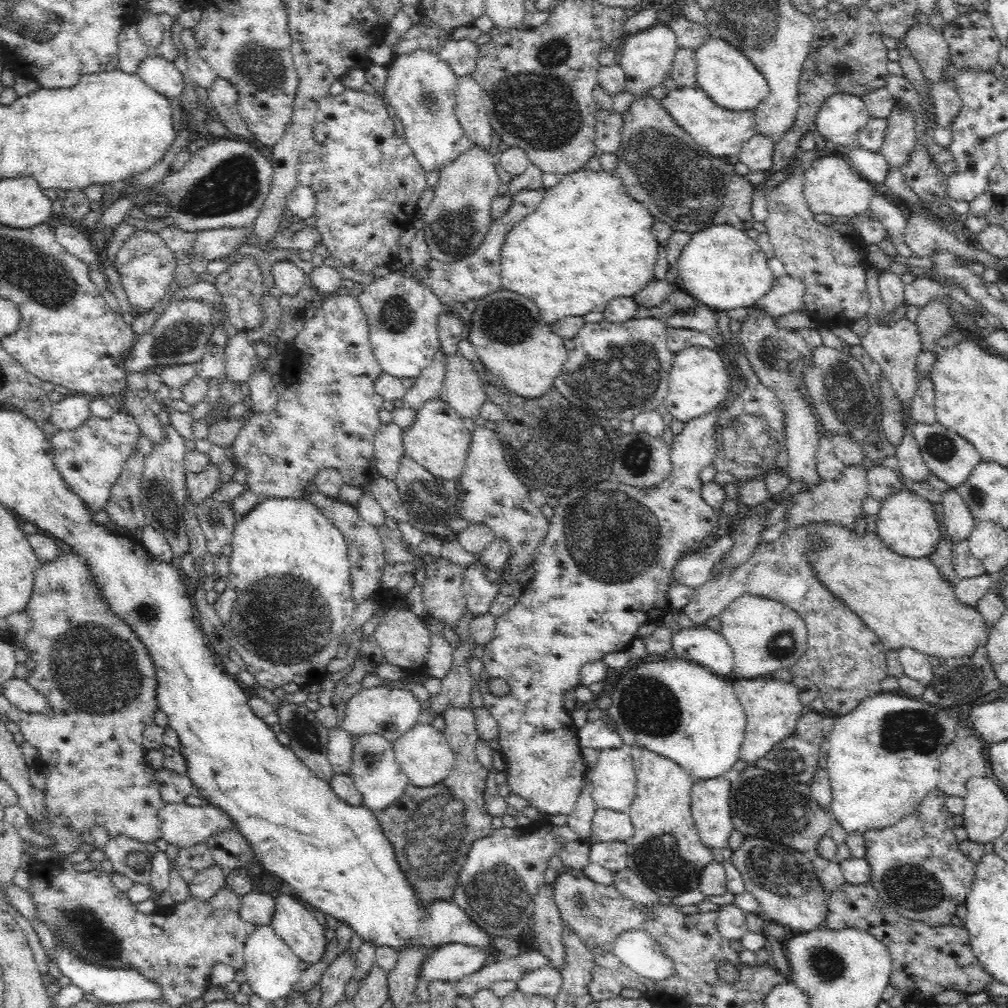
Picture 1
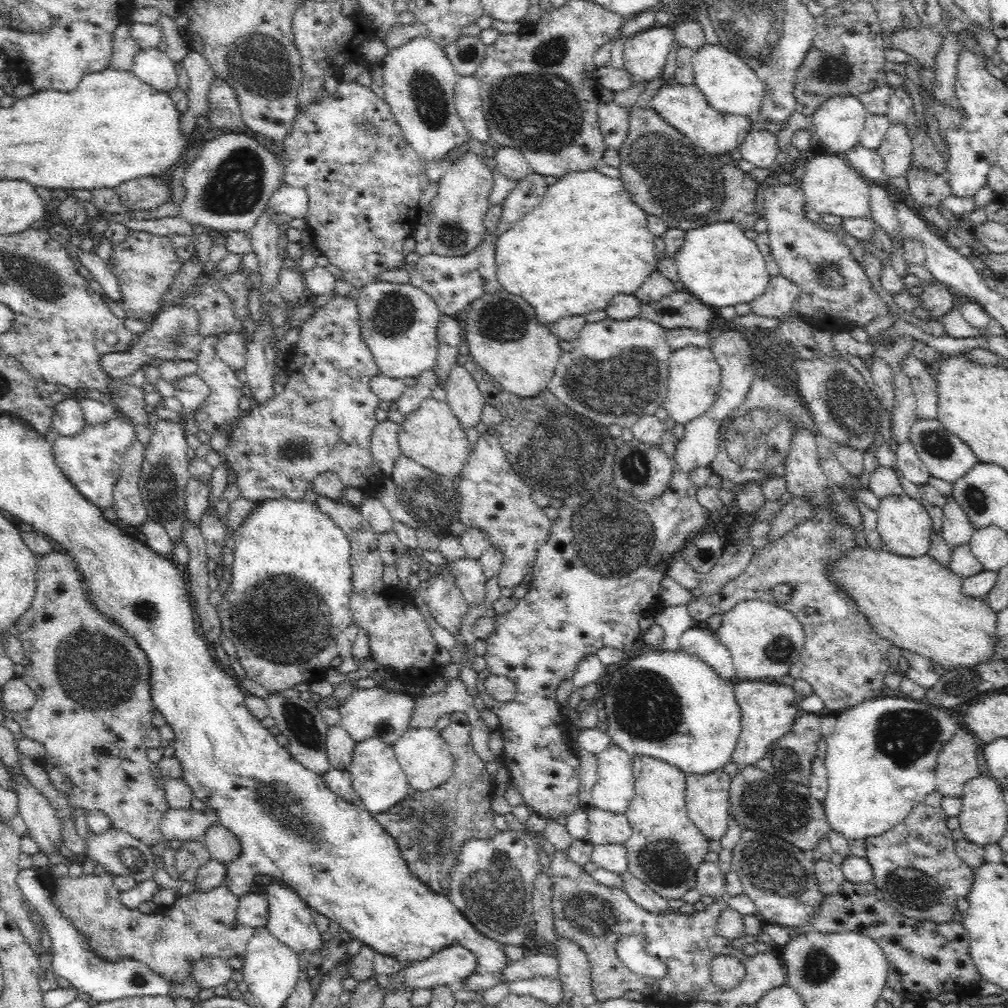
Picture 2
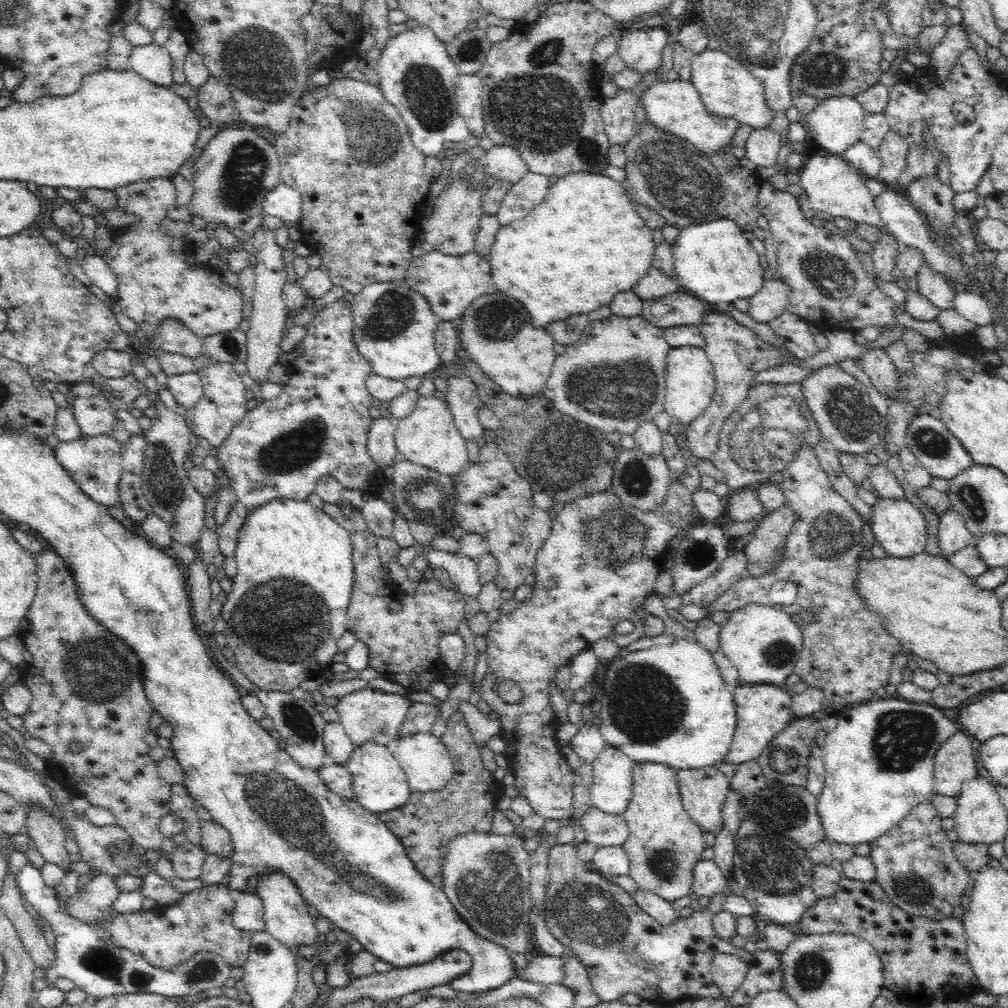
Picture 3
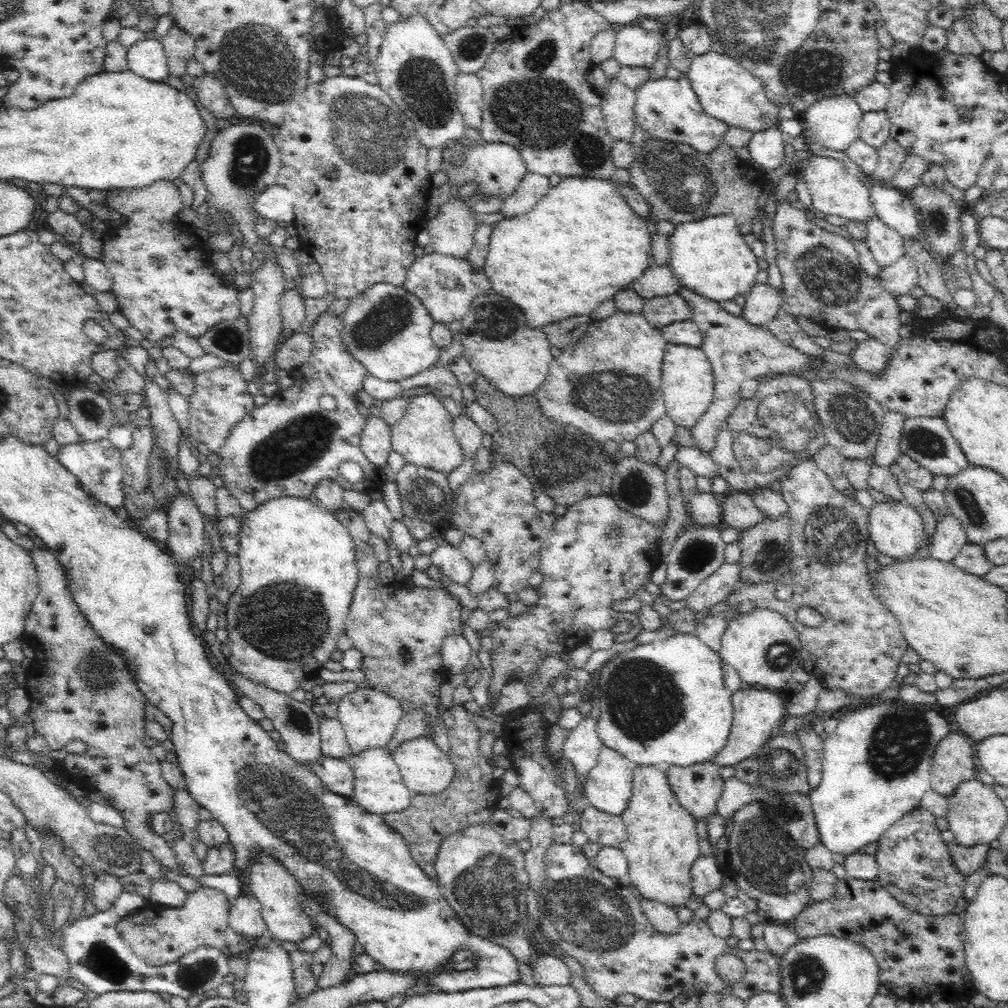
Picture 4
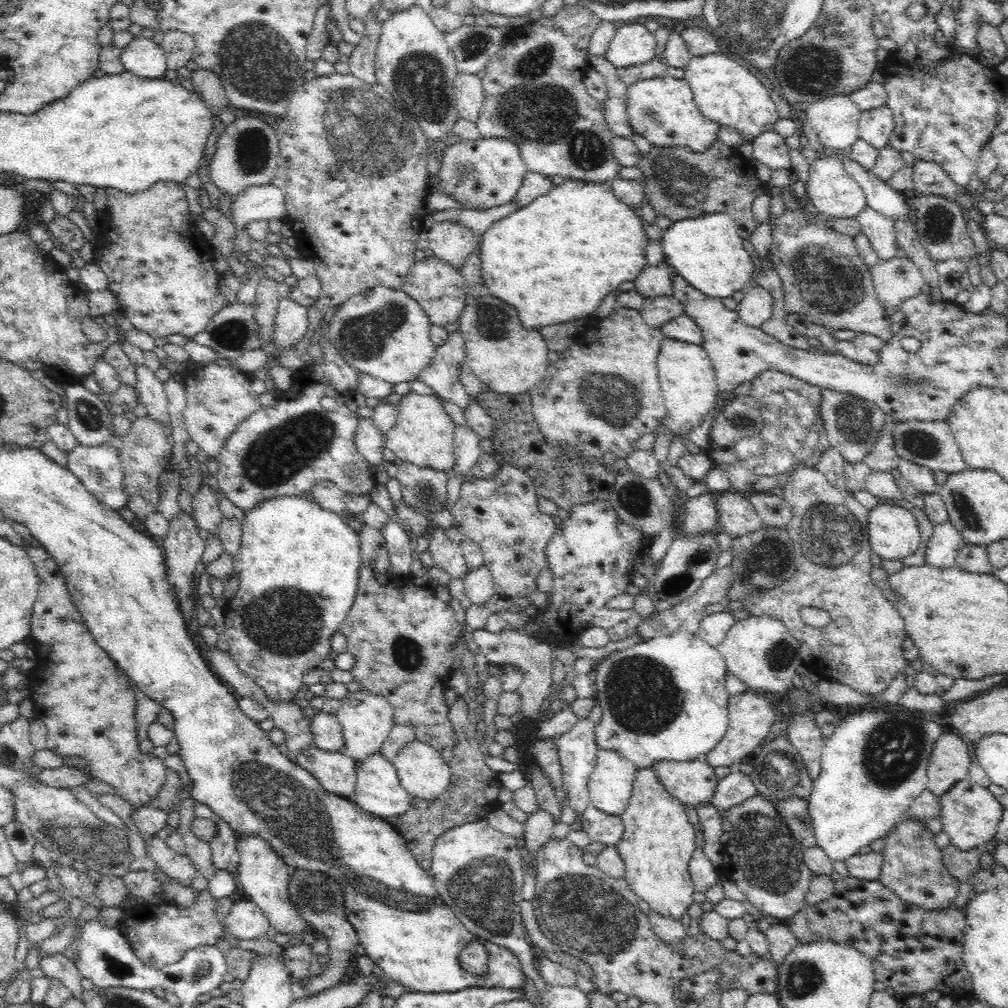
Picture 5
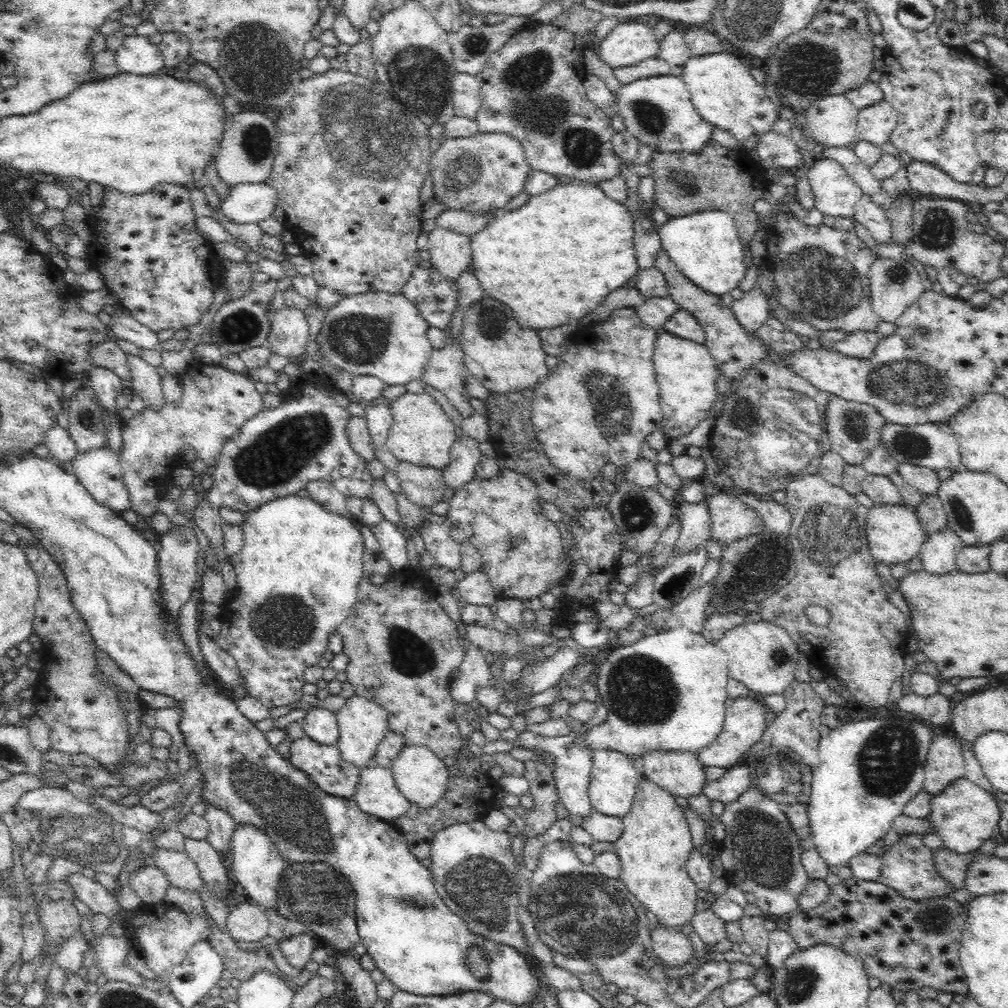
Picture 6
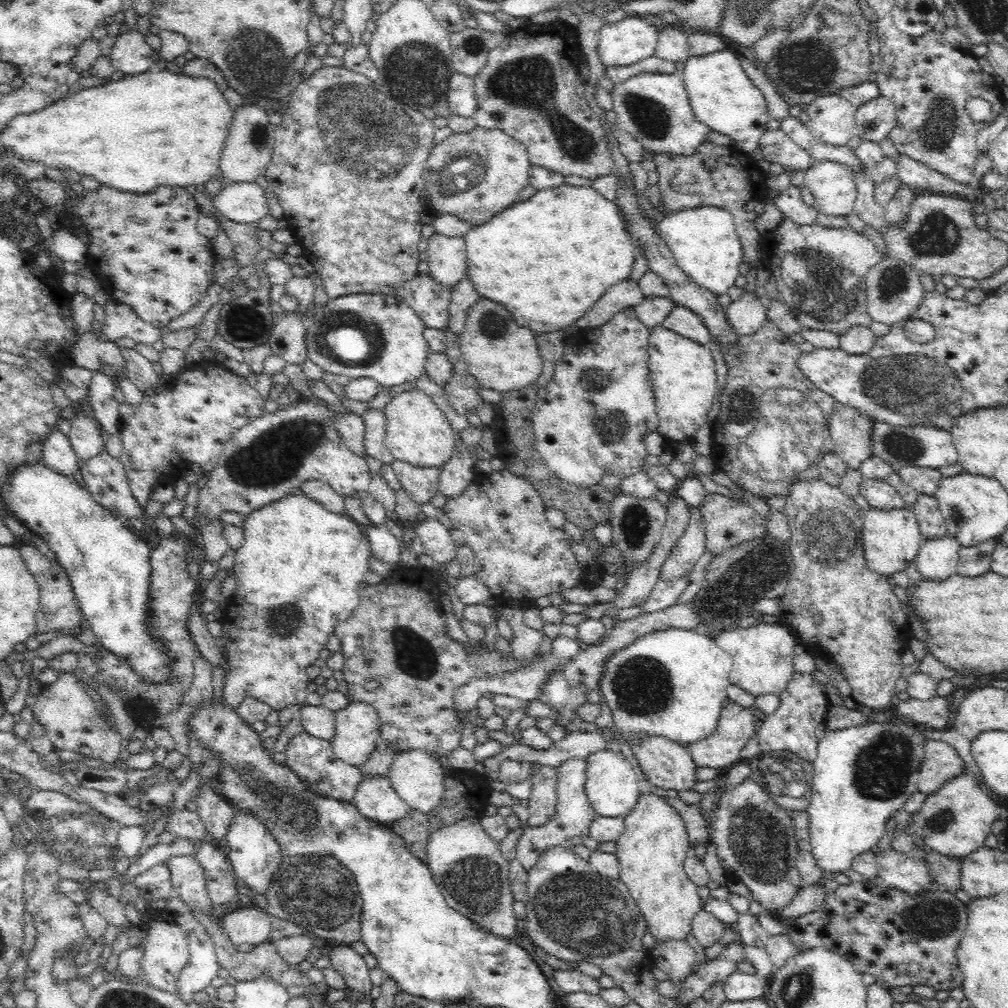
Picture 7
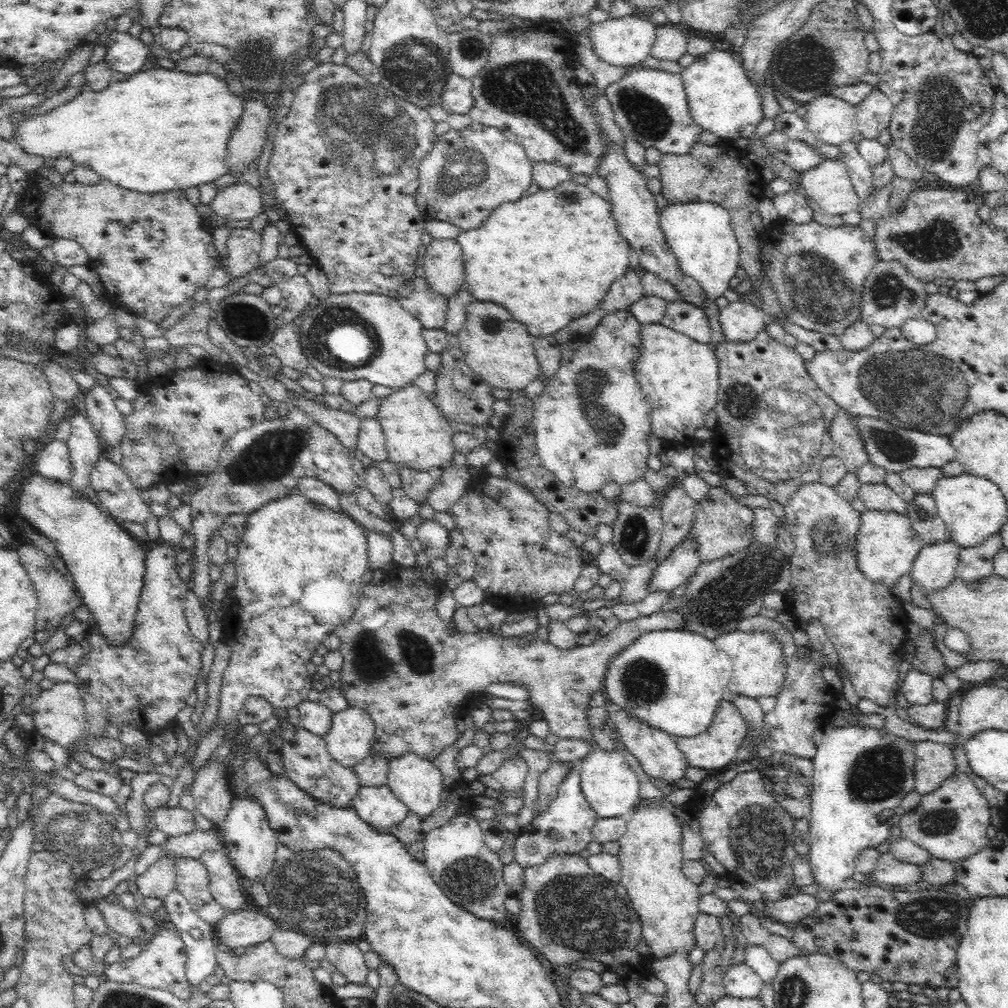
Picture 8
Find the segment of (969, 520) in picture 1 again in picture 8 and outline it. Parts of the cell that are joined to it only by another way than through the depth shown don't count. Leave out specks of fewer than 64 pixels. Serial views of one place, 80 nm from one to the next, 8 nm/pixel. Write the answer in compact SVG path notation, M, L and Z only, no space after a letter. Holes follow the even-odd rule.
M952 540L922 547L908 572L912 584L919 586L922 593L926 596L945 589L955 579L955 568L959 562L959 552L961 549L961 546L954 544Z

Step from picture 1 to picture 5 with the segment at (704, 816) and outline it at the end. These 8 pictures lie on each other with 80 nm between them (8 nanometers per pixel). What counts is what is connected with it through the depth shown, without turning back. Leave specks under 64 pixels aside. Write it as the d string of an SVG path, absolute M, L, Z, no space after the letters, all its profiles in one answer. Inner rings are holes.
M699 759L684 763L664 760L653 763L650 768L666 791L690 806L709 802L717 786L713 769Z

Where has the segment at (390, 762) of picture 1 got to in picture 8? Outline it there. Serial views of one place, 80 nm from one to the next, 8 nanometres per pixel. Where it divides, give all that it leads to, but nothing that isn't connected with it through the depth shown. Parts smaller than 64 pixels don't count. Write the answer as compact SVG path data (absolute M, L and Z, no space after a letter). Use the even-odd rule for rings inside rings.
M360 788L353 798L352 808L356 814L379 834L391 834L392 827L400 824L409 813L408 807L390 791L382 788Z

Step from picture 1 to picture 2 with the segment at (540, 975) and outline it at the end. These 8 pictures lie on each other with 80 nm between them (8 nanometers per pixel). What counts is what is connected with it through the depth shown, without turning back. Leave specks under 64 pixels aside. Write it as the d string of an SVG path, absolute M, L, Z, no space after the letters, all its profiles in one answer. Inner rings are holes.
M534 978L534 980L516 980L508 983L508 993L518 996L531 996L548 1003L551 1007L558 1006L563 998L563 987L559 980Z

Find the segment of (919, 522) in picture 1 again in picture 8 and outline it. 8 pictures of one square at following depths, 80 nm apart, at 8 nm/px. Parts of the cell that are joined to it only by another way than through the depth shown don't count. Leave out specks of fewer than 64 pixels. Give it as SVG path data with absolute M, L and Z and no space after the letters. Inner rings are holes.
M871 510L861 514L854 544L856 567L872 583L884 585L890 592L896 593L898 580L904 574L908 574L921 548L920 537L912 528L907 515Z

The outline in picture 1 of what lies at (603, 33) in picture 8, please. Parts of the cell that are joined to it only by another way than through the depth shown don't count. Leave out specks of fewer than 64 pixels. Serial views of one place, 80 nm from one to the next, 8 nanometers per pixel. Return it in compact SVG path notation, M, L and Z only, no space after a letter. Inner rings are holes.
M662 22L625 38L620 48L621 59L618 61L626 75L627 90L639 98L644 92L660 85L672 70L677 49L675 33Z

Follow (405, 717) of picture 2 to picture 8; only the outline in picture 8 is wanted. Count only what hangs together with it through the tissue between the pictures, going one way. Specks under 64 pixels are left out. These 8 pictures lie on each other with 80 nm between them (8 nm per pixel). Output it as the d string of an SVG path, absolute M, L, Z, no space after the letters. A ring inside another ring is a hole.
M352 707L333 714L331 728L323 737L331 759L350 769L368 758L374 738L372 719L364 710Z

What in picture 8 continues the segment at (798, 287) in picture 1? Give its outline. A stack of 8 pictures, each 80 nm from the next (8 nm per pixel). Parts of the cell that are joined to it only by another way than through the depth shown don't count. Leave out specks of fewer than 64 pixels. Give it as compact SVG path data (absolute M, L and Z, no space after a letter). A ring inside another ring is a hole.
M748 302L729 303L719 310L719 324L724 340L722 342L752 342L765 328L766 313Z

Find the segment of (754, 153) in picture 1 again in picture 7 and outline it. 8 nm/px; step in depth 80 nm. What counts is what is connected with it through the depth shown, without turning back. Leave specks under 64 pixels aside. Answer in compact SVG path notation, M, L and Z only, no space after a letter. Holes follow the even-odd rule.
M767 130L760 137L759 147L764 154L763 165L768 162L778 162L782 166L788 166L796 172L806 172L815 161L810 156L810 153L798 146L788 135L778 130Z

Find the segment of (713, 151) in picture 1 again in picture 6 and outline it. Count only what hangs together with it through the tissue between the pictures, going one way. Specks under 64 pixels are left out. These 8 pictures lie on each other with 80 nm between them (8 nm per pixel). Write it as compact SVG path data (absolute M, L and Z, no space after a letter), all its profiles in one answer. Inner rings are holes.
M671 74L666 76L646 76L646 78L638 78L638 80L630 82L630 84L620 86L618 92L616 92L614 109L622 117L625 130L636 137L640 144L645 144L653 151L697 153L709 141L710 134L714 129L710 123L702 120L696 109L694 109L685 82L681 77Z

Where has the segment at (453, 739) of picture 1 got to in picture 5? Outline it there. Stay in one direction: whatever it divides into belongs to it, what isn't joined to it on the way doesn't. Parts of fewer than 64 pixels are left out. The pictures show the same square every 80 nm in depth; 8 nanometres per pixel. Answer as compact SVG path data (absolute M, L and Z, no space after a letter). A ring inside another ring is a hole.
M459 697L450 706L448 719L454 725L454 731L458 735L458 744L456 748L453 748L454 756L448 763L452 774L449 788L433 801L413 797L411 807L404 814L386 819L404 838L408 850L426 872L430 870L431 851L440 834L461 824L482 820L486 818L492 807L497 806L498 773L490 770L485 764L486 756L482 754L475 740L477 726L469 722L468 713L468 704Z

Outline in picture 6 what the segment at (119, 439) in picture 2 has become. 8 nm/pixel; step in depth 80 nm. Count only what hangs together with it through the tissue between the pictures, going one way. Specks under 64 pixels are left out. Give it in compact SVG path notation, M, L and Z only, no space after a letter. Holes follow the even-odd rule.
M106 445L96 450L79 452L71 465L77 479L97 504L111 508L120 516L132 510L129 490L123 481L119 453L114 453Z

